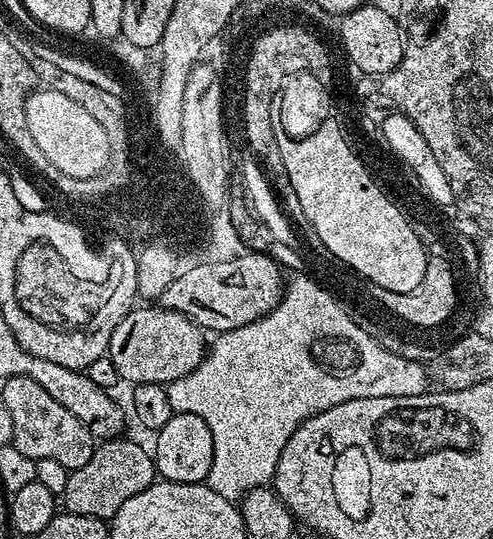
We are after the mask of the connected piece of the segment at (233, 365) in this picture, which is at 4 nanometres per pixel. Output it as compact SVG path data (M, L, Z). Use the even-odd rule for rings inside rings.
M297 274L290 278L290 283L288 280L284 284L281 302L273 310L267 312L261 319L243 325L239 329L220 332L214 339L217 340L214 343L212 340L200 365L191 373L187 373L187 377L179 377L175 382L168 384L167 390L171 409L175 413L195 413L195 417L203 417L203 421L207 421L207 429L211 429L211 441L215 445L215 453L207 480L208 485L211 489L215 489L215 493L219 493L219 497L227 497L234 501L240 500L241 496L246 495L252 487L272 484L273 474L279 465L279 457L283 453L283 445L287 445L287 441L291 441L291 433L295 433L295 429L299 429L299 425L315 413L319 413L323 409L331 409L331 405L343 405L343 401L351 401L359 397L415 397L424 395L427 390L427 384L425 384L427 367L424 362L397 356L395 353L389 352L378 340L361 335L357 329L349 329L345 323L345 315L341 314L336 303L324 298L322 291L318 290L317 286L301 281Z

